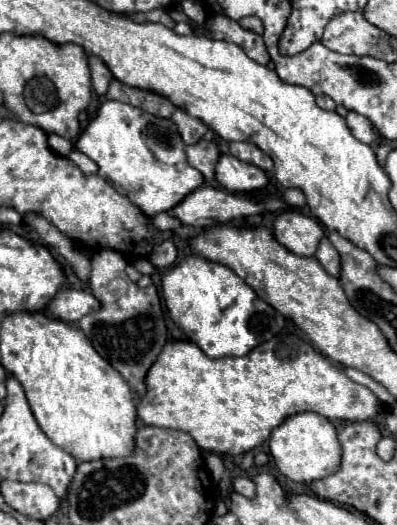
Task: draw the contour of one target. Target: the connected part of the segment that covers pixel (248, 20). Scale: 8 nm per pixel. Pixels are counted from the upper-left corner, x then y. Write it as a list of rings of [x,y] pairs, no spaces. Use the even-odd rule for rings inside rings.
[[[243,17],[243,19],[239,19],[239,25],[253,33],[259,33],[259,35],[263,33],[263,21],[259,21],[259,17]]]

